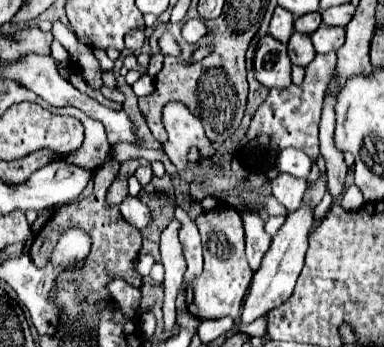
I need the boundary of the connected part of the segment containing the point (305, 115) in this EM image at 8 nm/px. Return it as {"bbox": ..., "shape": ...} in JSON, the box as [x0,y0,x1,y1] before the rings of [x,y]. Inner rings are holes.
{"bbox":[240,52,336,162],"shape":[[[336,52],[328,54],[318,54],[314,62],[308,64],[306,68],[306,78],[300,86],[288,86],[284,90],[270,90],[266,102],[260,106],[260,110],[254,114],[252,124],[242,140],[240,148],[246,148],[248,152],[254,148],[260,150],[284,150],[288,146],[312,152],[312,162],[318,158],[318,124],[320,124],[320,114],[322,114],[322,102],[324,94],[328,88],[328,82],[332,78],[332,72],[336,68]]]}

